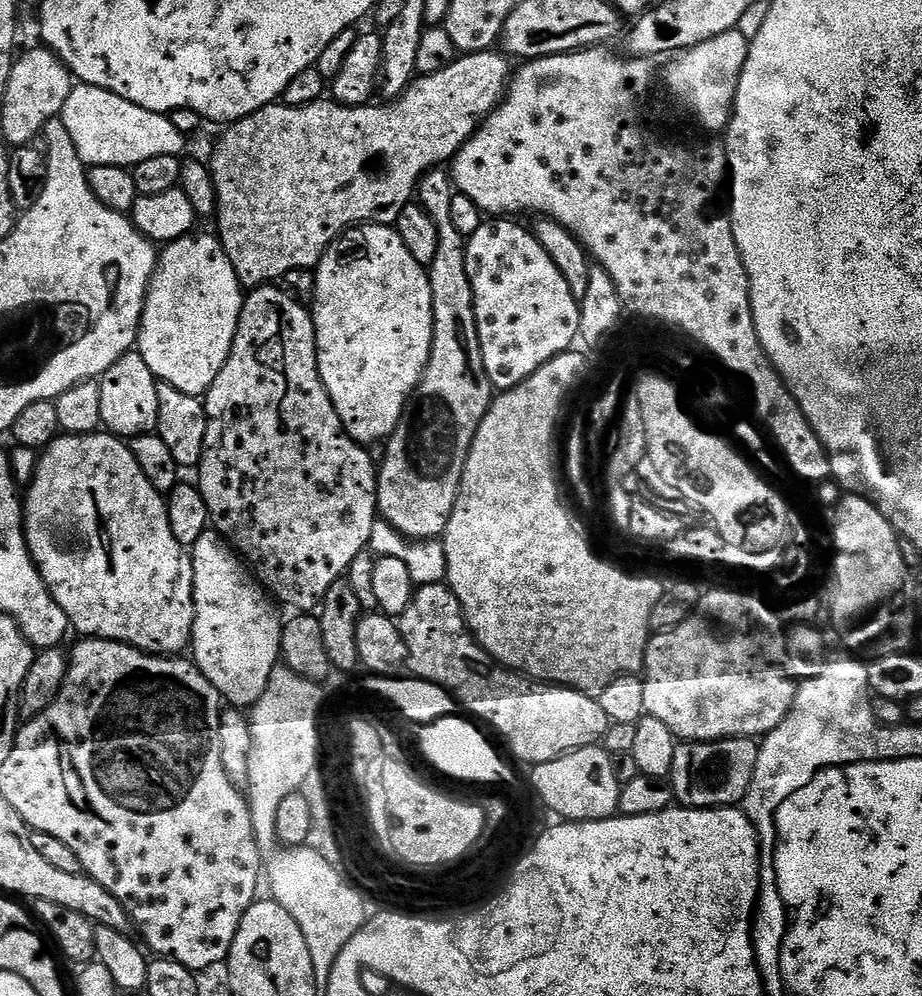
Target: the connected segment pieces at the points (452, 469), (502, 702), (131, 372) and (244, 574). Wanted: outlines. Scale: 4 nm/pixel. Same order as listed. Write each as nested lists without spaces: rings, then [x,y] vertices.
[[[433,170],[421,177],[418,203],[430,214],[438,234],[438,254],[426,269],[434,310],[432,349],[416,391],[408,399],[394,434],[386,441],[388,449],[384,461],[379,461],[376,478],[379,515],[413,541],[443,537],[458,498],[470,446],[494,399],[482,362],[472,287],[466,274],[466,238],[450,222],[453,195],[454,185],[447,171]]]
[[[447,583],[417,587],[410,606],[404,611],[403,616],[399,617],[398,623],[402,638],[408,647],[406,664],[409,669],[412,667],[411,675],[447,690],[463,711],[465,708],[466,711],[473,712],[477,721],[485,720],[508,743],[509,750],[522,763],[528,764],[527,766],[556,760],[559,756],[565,756],[566,753],[579,748],[593,747],[609,728],[606,710],[602,710],[595,695],[576,688],[537,686],[535,683],[525,682],[519,675],[497,664],[469,632],[464,622],[464,611],[461,610],[458,598]]]
[[[138,350],[122,354],[110,370],[98,377],[102,394],[101,425],[111,435],[121,438],[146,436],[156,432],[158,426],[158,381],[156,375],[146,366],[146,358]]]
[[[209,528],[195,540],[190,546],[190,555],[194,574],[192,603],[195,606],[190,641],[193,663],[215,686],[217,693],[232,703],[229,705],[236,708],[250,708],[260,700],[262,693],[267,691],[271,672],[281,659],[283,619],[280,620],[277,605],[267,589],[256,580],[231,545],[215,529]]]

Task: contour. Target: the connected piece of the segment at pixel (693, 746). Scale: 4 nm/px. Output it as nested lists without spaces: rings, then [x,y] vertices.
[[[731,736],[728,740],[677,743],[670,773],[675,803],[685,808],[723,808],[739,805],[750,790],[759,753],[757,741],[742,736]]]

